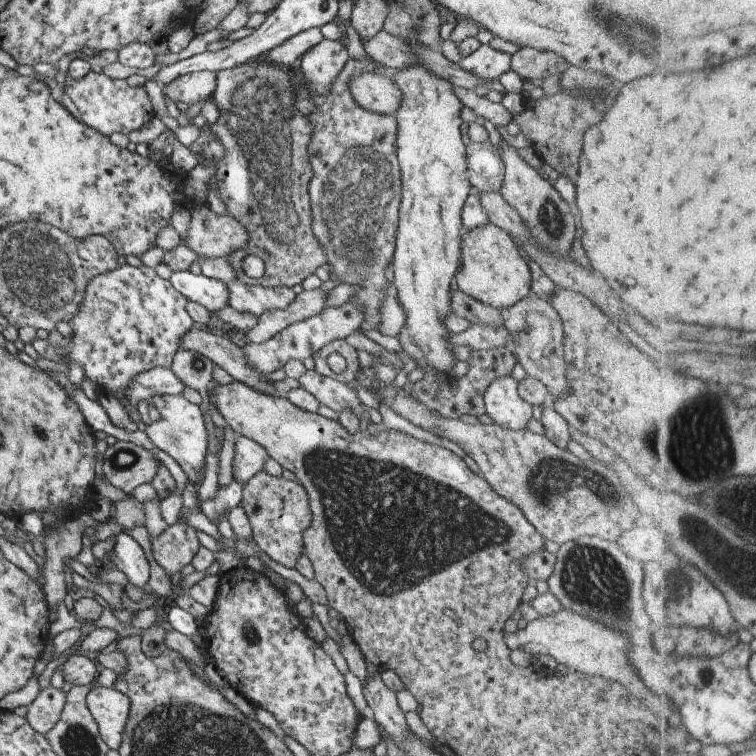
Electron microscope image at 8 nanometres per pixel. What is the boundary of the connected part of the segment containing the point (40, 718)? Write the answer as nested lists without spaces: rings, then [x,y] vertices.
[[[49,686],[41,690],[27,705],[26,721],[35,732],[44,735],[59,720],[65,694]]]

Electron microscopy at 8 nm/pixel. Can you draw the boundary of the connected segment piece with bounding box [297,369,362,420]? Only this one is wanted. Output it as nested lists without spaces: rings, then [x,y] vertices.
[[[306,370],[298,379],[301,387],[311,393],[319,405],[325,405],[339,414],[340,410],[349,409],[359,417],[361,403],[345,383],[321,376],[313,370]]]

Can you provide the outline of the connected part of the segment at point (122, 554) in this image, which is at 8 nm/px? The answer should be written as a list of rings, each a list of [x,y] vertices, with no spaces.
[[[117,533],[108,552],[111,564],[127,576],[128,582],[142,587],[149,576],[149,563],[137,542],[125,533]]]

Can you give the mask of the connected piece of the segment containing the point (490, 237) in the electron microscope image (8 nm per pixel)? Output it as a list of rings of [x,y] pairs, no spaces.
[[[489,222],[462,231],[460,234],[460,267],[455,275],[458,290],[473,300],[496,309],[508,309],[527,296],[531,282],[529,268],[511,240],[509,234]]]

